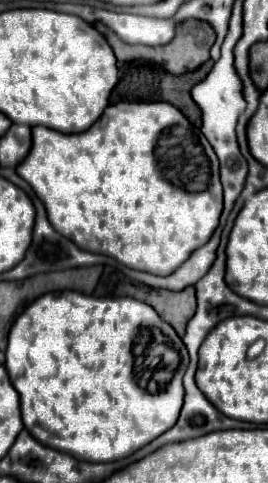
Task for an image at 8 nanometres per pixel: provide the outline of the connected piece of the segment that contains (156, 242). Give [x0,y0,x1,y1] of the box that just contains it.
[16,102,224,276]

